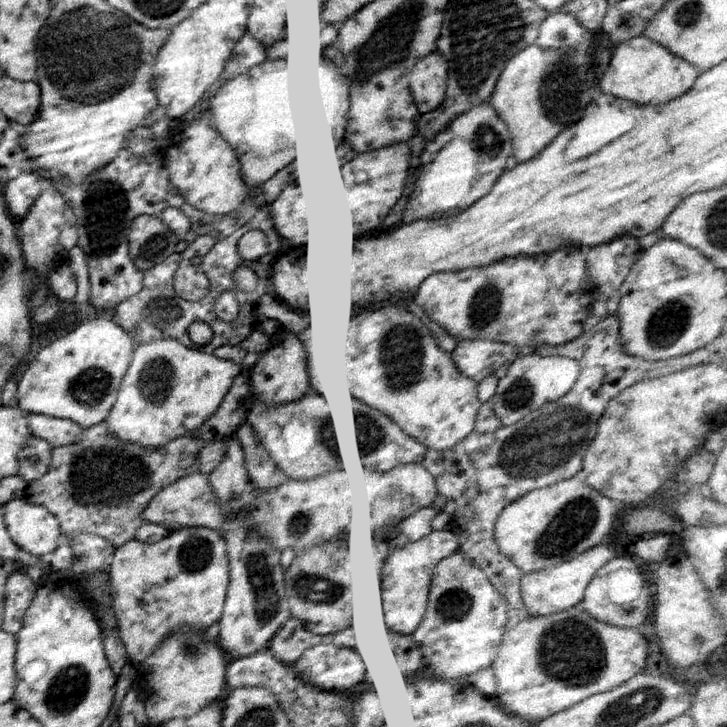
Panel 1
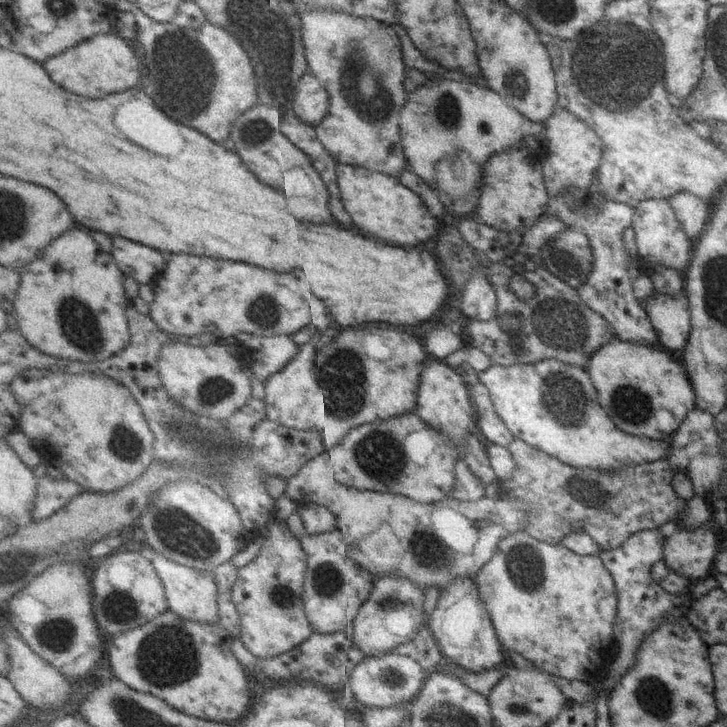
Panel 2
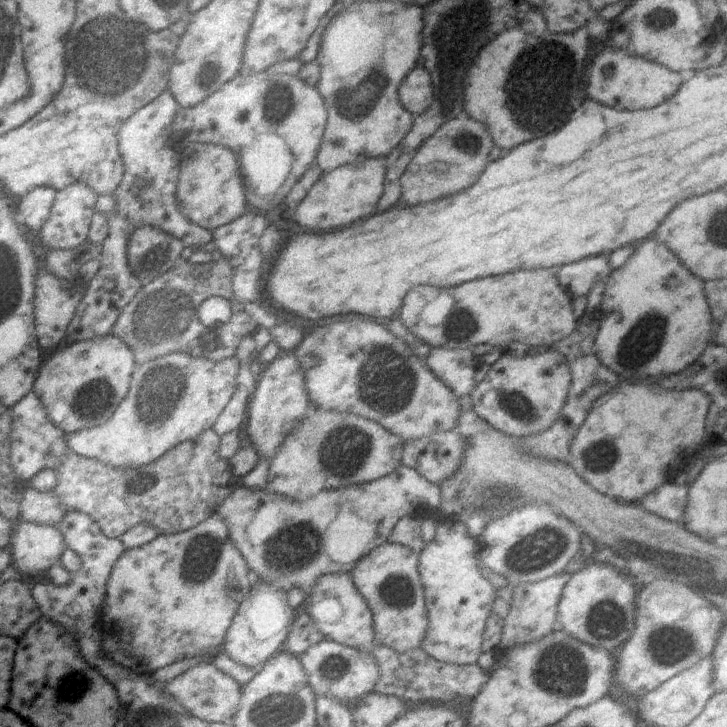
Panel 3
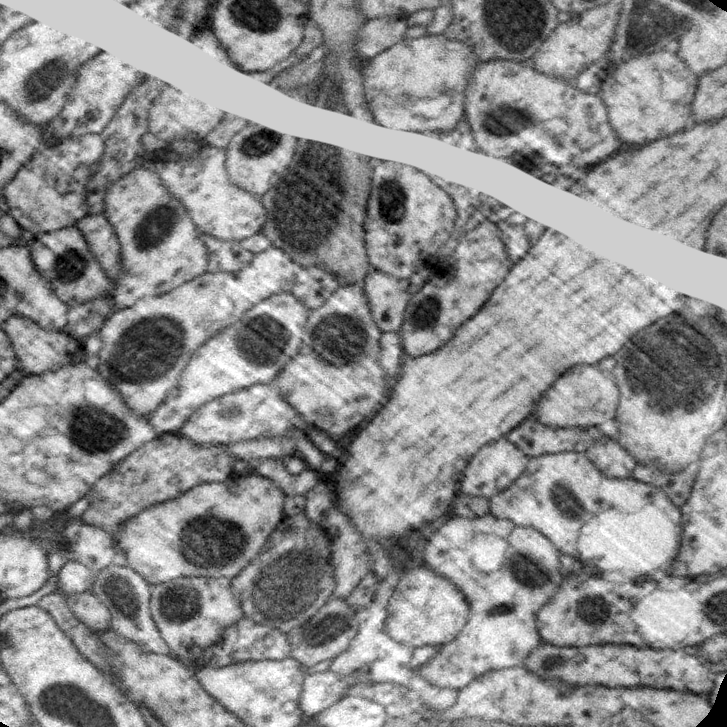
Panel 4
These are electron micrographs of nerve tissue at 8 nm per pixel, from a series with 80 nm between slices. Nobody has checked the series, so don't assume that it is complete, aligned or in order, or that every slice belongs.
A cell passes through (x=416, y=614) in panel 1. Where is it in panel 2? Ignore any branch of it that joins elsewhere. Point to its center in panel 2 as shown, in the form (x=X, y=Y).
(x=334, y=564)

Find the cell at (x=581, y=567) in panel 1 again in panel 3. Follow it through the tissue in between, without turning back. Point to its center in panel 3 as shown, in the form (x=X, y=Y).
(x=534, y=607)

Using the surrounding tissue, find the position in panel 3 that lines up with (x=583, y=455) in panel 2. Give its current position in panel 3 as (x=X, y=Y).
(x=144, y=444)

